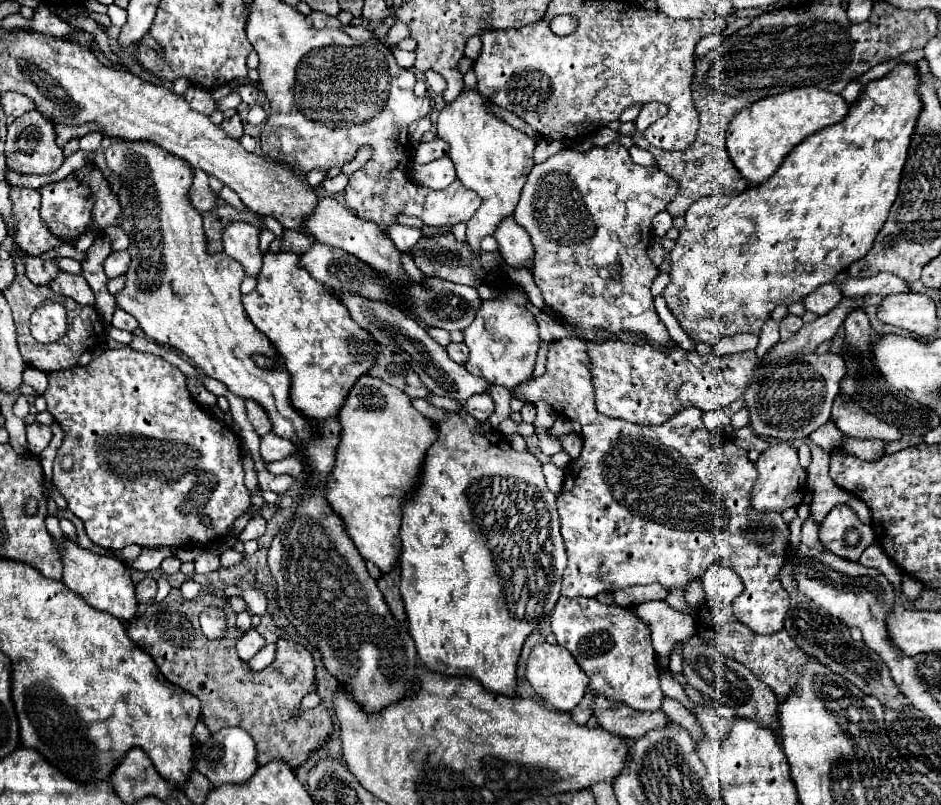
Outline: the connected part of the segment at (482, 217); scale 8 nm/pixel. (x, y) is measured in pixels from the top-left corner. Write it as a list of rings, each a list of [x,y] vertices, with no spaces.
[[[463,88],[457,100],[445,104],[437,118],[437,136],[451,146],[449,156],[457,166],[457,178],[483,200],[477,214],[467,222],[467,242],[473,250],[479,250],[479,240],[493,234],[497,224],[513,214],[527,174],[533,168],[535,140],[497,118],[489,110],[489,100],[475,88]]]

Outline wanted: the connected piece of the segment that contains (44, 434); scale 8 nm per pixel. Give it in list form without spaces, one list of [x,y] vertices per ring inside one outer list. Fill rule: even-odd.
[[[33,422],[27,426],[27,442],[29,442],[29,454],[33,458],[39,458],[45,446],[51,442],[51,428],[43,426],[39,422]]]

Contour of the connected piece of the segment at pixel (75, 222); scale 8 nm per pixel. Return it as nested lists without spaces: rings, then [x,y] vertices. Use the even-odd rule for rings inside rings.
[[[75,176],[41,186],[41,218],[59,238],[73,242],[89,226],[91,206],[91,190]]]

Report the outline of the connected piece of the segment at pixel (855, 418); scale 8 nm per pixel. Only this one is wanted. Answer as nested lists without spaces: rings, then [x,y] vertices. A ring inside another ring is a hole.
[[[839,394],[833,402],[831,418],[841,432],[860,440],[880,439],[889,442],[901,438],[899,430],[867,414],[865,410],[859,408],[858,402],[842,394]]]

